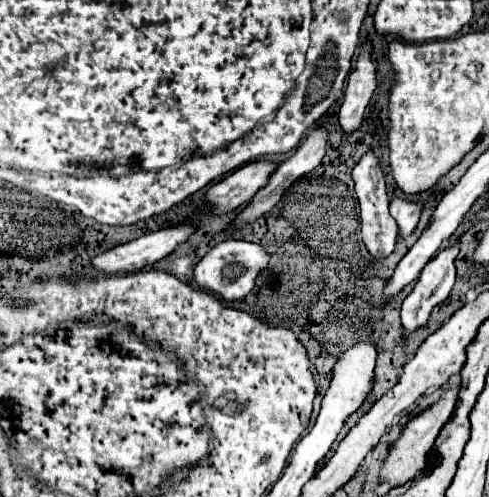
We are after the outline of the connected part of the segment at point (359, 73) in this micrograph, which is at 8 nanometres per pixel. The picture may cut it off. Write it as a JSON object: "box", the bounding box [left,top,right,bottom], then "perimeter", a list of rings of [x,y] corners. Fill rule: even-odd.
{"box":[340,40,376,134],"perimeter":[[[370,40],[362,42],[362,52],[356,60],[356,68],[348,74],[344,102],[340,106],[340,126],[346,134],[354,132],[360,122],[362,114],[376,90],[376,66],[372,62],[372,44]]]}

